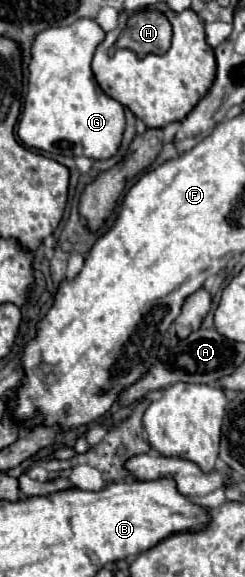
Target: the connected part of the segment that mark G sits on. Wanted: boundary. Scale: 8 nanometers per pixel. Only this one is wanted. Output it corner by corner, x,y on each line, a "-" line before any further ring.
79,18
63,28
47,28
33,38
27,98
17,126
17,134
27,146
93,160
105,160
117,152
125,130
123,106
103,94
91,72
93,52
103,38
105,32
91,18

